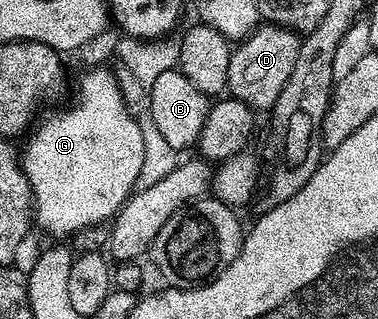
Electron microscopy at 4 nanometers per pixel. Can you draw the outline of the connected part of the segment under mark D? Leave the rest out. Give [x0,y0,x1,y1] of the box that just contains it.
[227,23,301,110]

